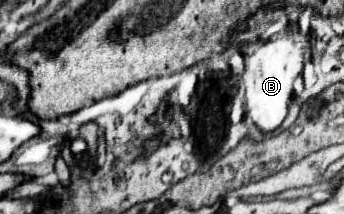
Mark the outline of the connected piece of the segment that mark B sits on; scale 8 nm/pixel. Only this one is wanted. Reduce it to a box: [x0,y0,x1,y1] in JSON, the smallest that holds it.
[244,27,314,133]

